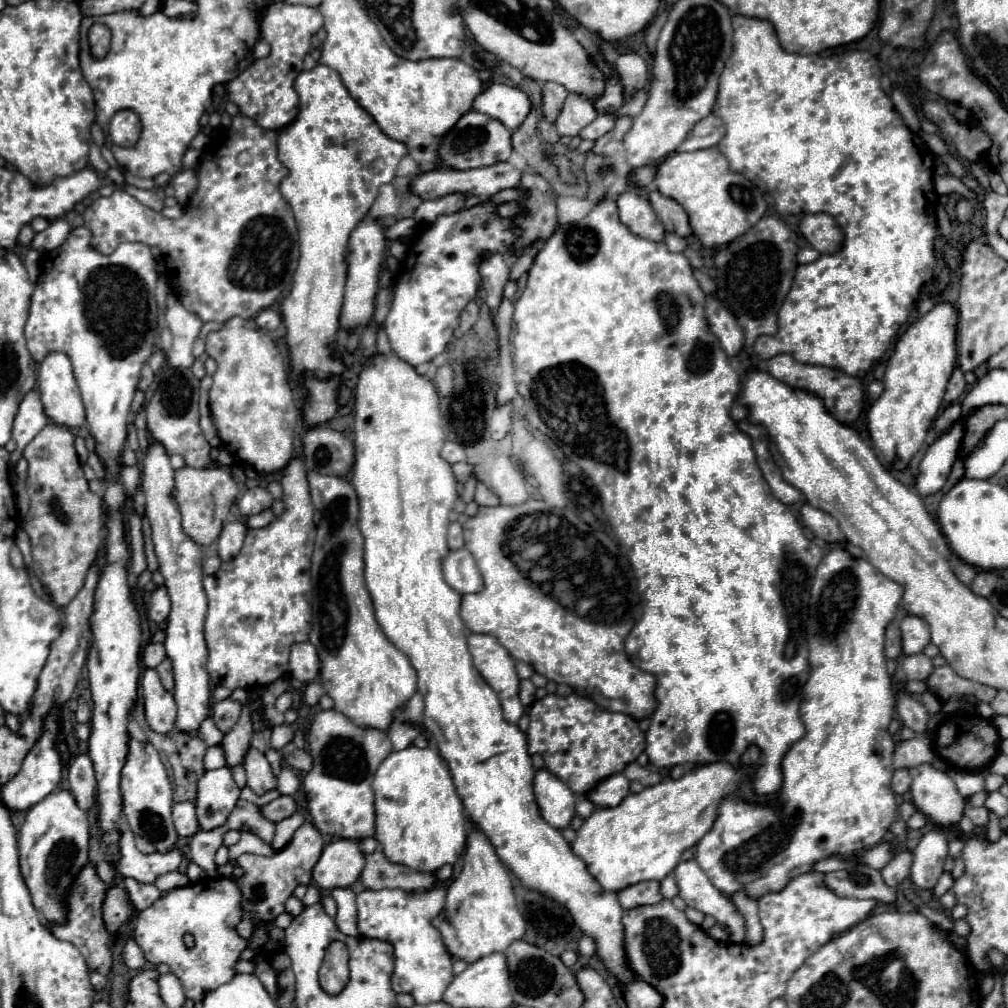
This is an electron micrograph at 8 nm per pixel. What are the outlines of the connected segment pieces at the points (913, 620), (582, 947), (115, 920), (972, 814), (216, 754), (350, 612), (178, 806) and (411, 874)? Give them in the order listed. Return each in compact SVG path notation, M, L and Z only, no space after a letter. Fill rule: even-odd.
M905 615L901 621L901 635L903 635L903 653L913 655L921 653L925 645L929 643L929 627L927 623L917 615Z
M583 935L581 941L579 941L579 953L585 955L585 957L591 957L595 953L595 949L597 949L595 939L591 939L589 935Z
M111 887L105 899L103 907L103 919L109 931L117 931L121 925L125 925L135 913L127 907L127 895L123 893L121 887Z
M967 803L967 805L965 805L965 815L967 815L977 827L987 825L987 809L985 809L985 807L971 807L971 805Z
M215 745L205 753L205 769L217 769L217 767L225 767L225 765L227 765L227 761L225 761L225 753L223 753L221 745Z
M311 471L307 475L311 487L311 499L315 509L323 513L317 527L315 551L311 557L311 581L313 581L313 629L309 641L317 647L321 659L321 681L329 697L335 701L335 709L349 715L353 723L365 723L365 727L377 727L387 731L393 711L405 703L417 691L417 675L409 657L391 645L373 613L371 595L363 581L363 535L357 529L357 495L347 479L337 479L333 475L317 475Z
M185 801L185 803L175 803L173 807L173 823L175 829L181 837L195 835L199 831L199 821L197 821L197 811L195 805Z
M383 851L365 853L365 869L361 873L361 883L365 889L393 889L399 887L407 893L425 891L437 883L435 873L421 873L407 865L393 865Z

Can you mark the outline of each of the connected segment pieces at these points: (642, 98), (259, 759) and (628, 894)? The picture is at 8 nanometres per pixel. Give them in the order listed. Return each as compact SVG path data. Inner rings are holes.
M645 89L637 91L637 93L625 103L625 107L621 107L621 115L633 115L633 117L635 117L635 115L643 109L645 101L647 101L647 91L645 91Z
M249 747L245 759L243 759L243 767L247 771L247 785L257 793L257 795L265 795L267 791L277 787L277 777L265 757L265 753L257 751L255 747Z
M645 881L635 883L633 887L627 887L625 891L619 891L619 903L623 909L633 909L641 905L655 905L663 901L663 895L659 891L659 881Z

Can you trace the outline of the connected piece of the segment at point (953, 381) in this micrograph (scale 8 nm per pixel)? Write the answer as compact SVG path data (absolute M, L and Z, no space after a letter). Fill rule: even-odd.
M957 367L949 379L949 385L947 385L947 393L945 393L945 401L947 403L953 403L953 401L959 401L963 397L967 389L967 383L963 379L963 371Z

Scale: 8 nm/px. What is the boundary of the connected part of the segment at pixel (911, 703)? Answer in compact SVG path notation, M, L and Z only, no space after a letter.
M901 693L897 697L897 713L899 713L899 719L903 721L905 727L913 729L917 735L927 733L927 723L929 723L931 715L917 699L913 699L907 693Z

